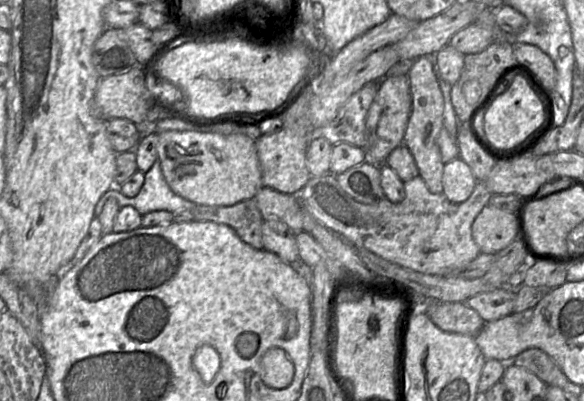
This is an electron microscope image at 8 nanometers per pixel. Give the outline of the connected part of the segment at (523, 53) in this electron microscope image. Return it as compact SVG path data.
M520 42L513 43L513 52L516 61L528 66L547 90L553 90L556 83L556 68L545 52L535 45Z

